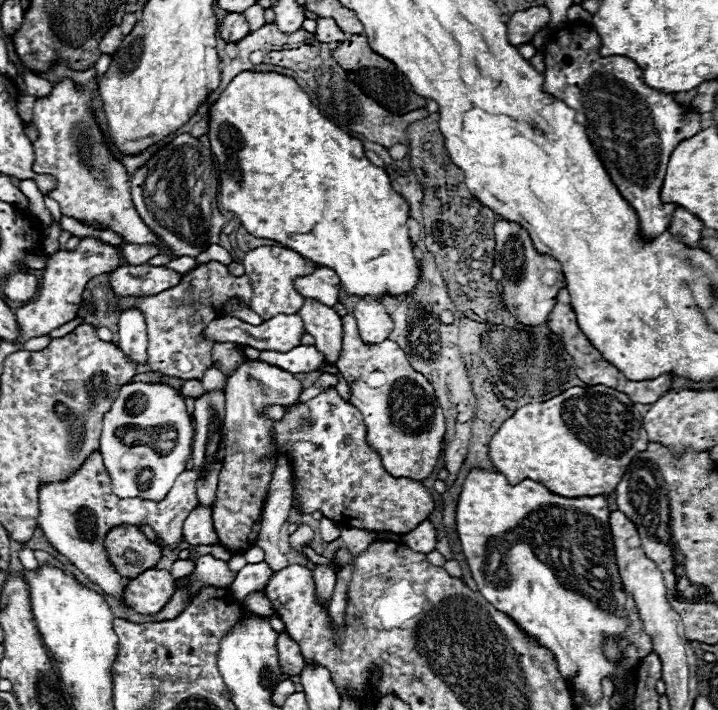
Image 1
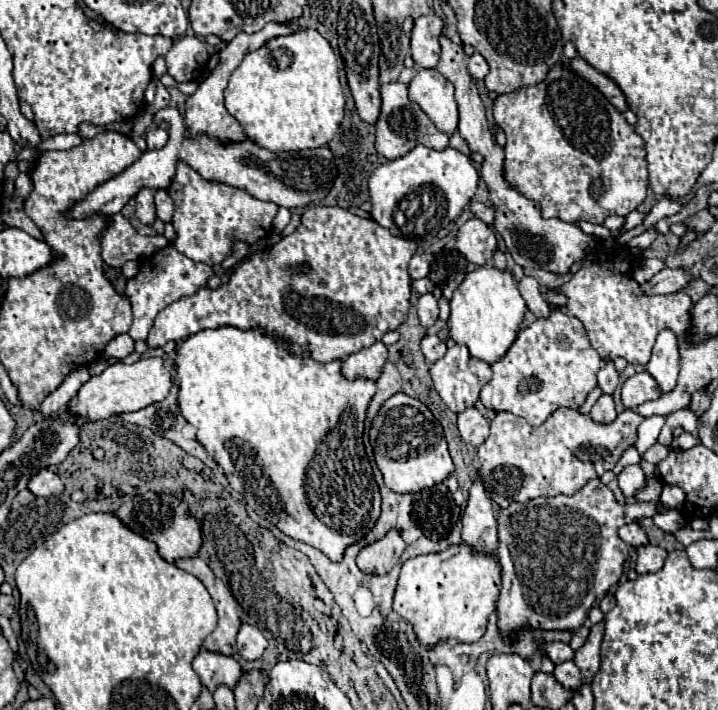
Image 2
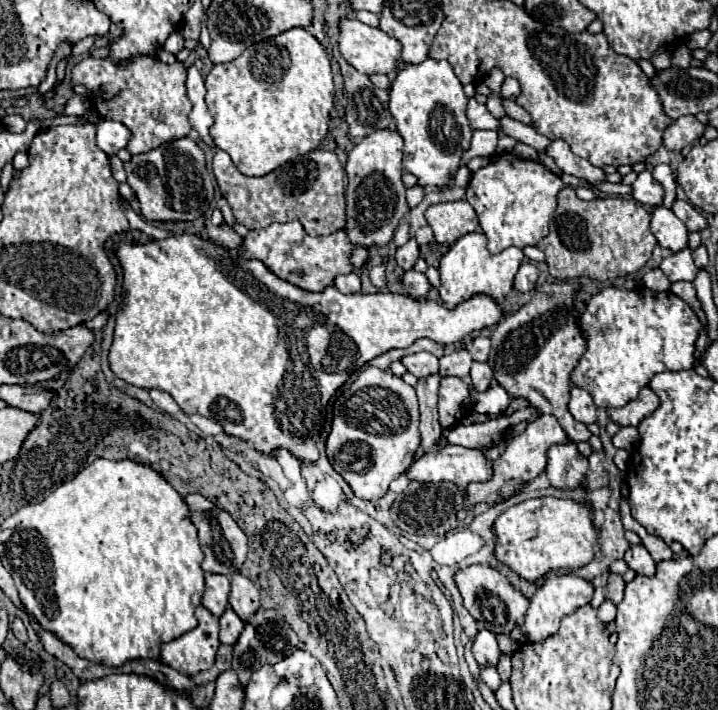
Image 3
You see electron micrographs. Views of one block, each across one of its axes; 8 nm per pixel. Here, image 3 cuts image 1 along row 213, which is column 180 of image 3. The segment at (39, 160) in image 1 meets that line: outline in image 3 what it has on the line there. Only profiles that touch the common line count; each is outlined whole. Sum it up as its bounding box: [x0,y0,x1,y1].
[72,56,190,154]

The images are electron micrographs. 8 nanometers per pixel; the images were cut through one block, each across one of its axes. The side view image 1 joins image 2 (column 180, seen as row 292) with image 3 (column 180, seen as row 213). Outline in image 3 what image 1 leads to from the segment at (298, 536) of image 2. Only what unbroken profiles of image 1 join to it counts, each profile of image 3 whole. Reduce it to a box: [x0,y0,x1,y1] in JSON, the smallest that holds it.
[108,232,504,462]

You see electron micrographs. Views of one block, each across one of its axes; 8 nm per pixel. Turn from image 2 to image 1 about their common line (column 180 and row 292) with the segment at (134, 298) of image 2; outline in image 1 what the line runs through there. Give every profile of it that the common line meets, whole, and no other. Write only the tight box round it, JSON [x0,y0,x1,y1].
[242,246,314,320]

